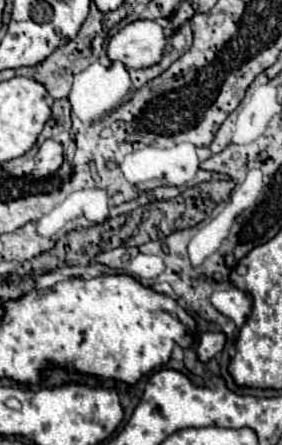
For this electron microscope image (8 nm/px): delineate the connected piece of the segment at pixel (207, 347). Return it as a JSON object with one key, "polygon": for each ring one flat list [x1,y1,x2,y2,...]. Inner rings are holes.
{"polygon":[[202,333,200,335,200,343,196,347,196,355,202,363,206,363,208,359,212,359,216,353,222,351,224,347,224,333]]}

